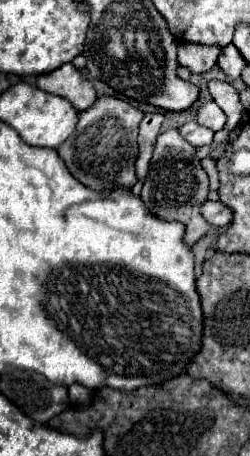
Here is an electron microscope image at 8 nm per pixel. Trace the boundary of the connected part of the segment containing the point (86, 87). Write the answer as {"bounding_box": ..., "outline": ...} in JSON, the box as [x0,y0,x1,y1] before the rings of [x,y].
{"bounding_box":[36,64,98,112],"outline":[[[64,64],[46,76],[38,76],[36,86],[70,100],[70,104],[78,112],[82,112],[84,108],[90,108],[98,98],[92,82],[80,70],[76,70],[74,64]]]}

